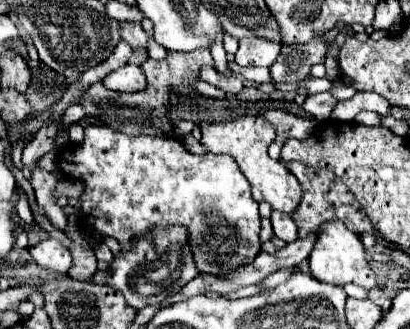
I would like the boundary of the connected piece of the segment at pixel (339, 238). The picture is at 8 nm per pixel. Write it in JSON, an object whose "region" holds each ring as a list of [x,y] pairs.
{"region":[[[341,221],[323,223],[317,243],[309,255],[309,265],[311,265],[311,275],[321,283],[329,283],[329,285],[357,283],[363,285],[367,291],[371,291],[377,285],[377,275],[367,261],[367,253],[361,239],[355,233],[351,233]]]}

